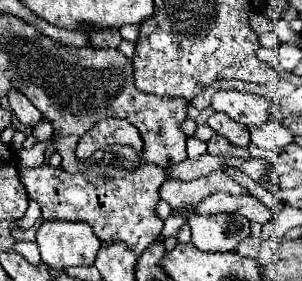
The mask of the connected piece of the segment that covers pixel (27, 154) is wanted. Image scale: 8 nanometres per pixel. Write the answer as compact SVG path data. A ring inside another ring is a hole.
M54 137L37 143L33 149L19 149L17 155L19 155L19 169L25 169L25 167L41 167L45 163L45 148L51 146L54 141Z

